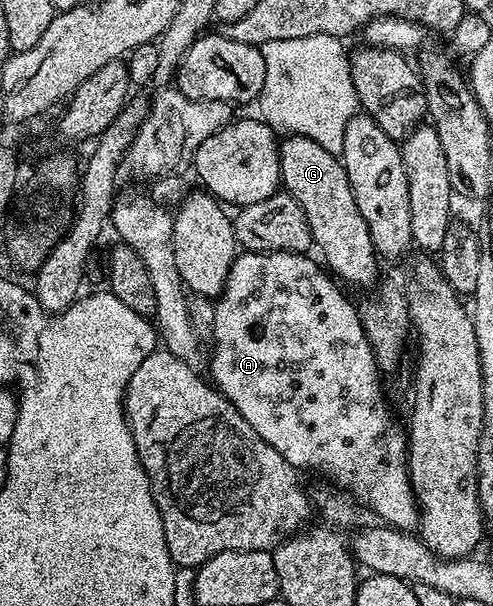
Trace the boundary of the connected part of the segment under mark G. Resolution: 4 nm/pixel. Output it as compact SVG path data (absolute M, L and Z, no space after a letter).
M303 135L285 136L281 140L278 157L282 160L281 186L285 194L300 201L304 217L308 217L308 229L314 238L313 246L316 251L318 247L322 254L321 262L343 284L373 288L379 282L380 256L374 249L372 233L368 233L368 221L364 221L364 216L356 206L356 197L352 193L352 185L341 158L335 152L324 149L324 145L316 145L316 141Z

